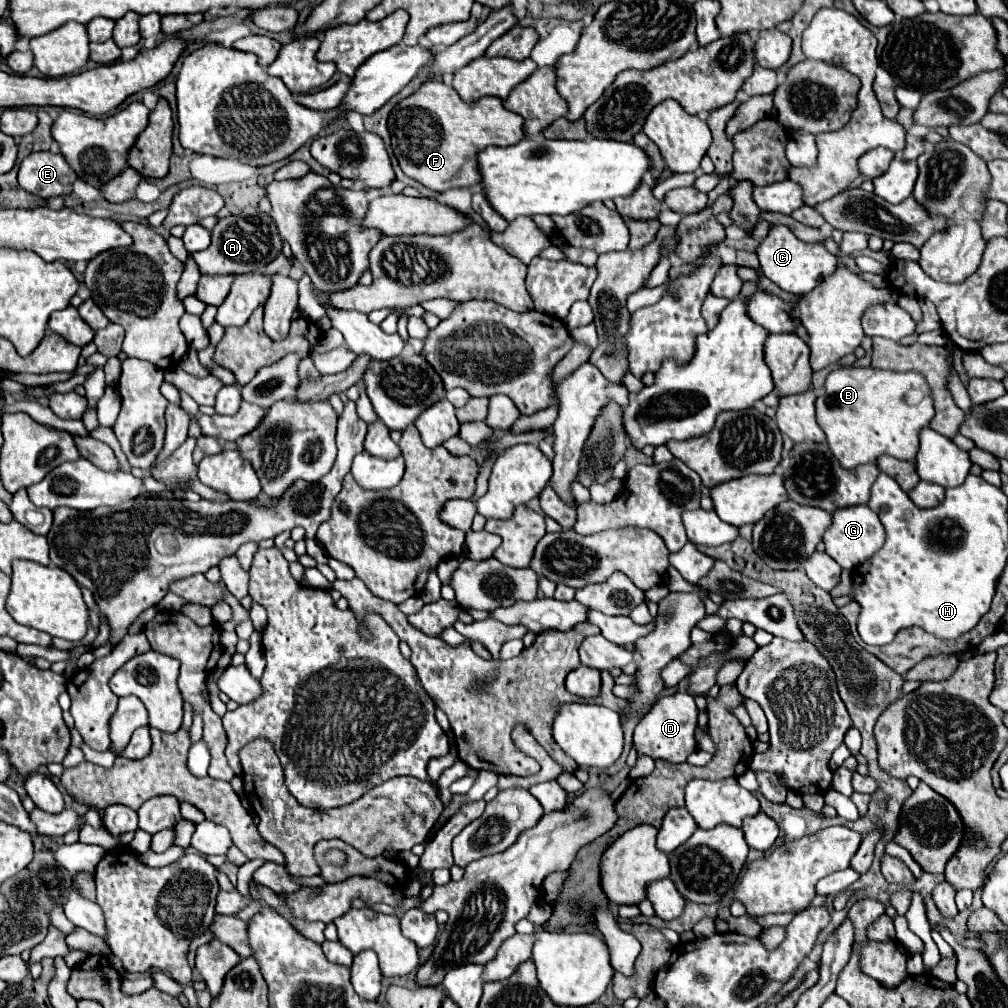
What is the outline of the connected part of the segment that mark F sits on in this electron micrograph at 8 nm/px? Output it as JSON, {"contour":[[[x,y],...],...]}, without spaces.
{"contour":[[[427,80],[415,94],[401,100],[389,114],[391,146],[405,176],[421,182],[435,192],[447,192],[451,188],[471,188],[481,182],[481,170],[477,154],[487,146],[513,146],[525,138],[523,118],[503,106],[501,98],[485,96],[477,102],[463,102],[459,94],[441,80]]]}

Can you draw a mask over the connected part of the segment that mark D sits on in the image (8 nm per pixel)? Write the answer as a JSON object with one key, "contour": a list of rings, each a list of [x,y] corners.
{"contour":[[[675,692],[673,696],[661,698],[653,708],[639,720],[633,732],[633,742],[639,754],[647,754],[653,760],[663,758],[669,762],[685,762],[687,756],[697,748],[695,744],[697,728],[697,706],[689,692]]]}

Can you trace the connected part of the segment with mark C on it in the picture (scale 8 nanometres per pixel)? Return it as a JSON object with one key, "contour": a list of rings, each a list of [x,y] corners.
{"contour":[[[771,226],[767,238],[757,248],[757,256],[761,262],[763,274],[775,282],[781,290],[791,294],[807,294],[821,280],[831,276],[837,270],[837,256],[829,254],[821,244],[807,244],[793,236],[793,232],[785,226]]]}

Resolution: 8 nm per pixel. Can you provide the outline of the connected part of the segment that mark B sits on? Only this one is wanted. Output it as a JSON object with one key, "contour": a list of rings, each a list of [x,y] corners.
{"contour":[[[837,368],[825,380],[825,394],[815,400],[817,424],[827,436],[829,450],[841,462],[843,468],[857,468],[867,462],[877,462],[879,456],[889,454],[899,460],[915,462],[919,452],[919,432],[927,428],[935,416],[933,398],[923,376],[915,372],[895,374],[875,368]]]}

